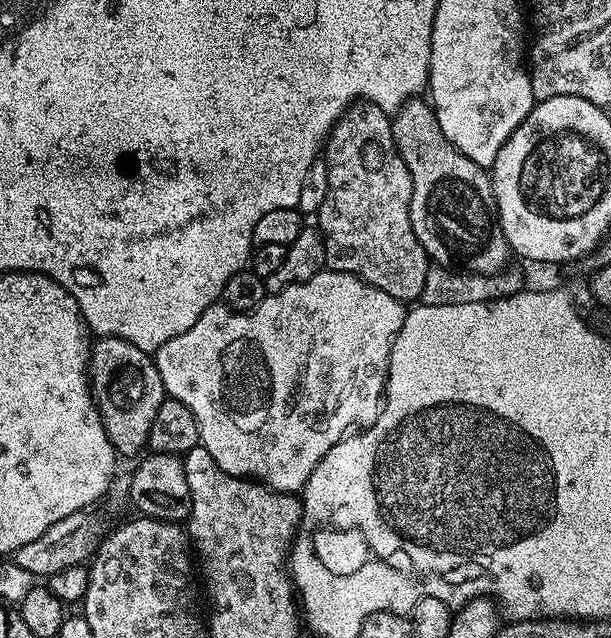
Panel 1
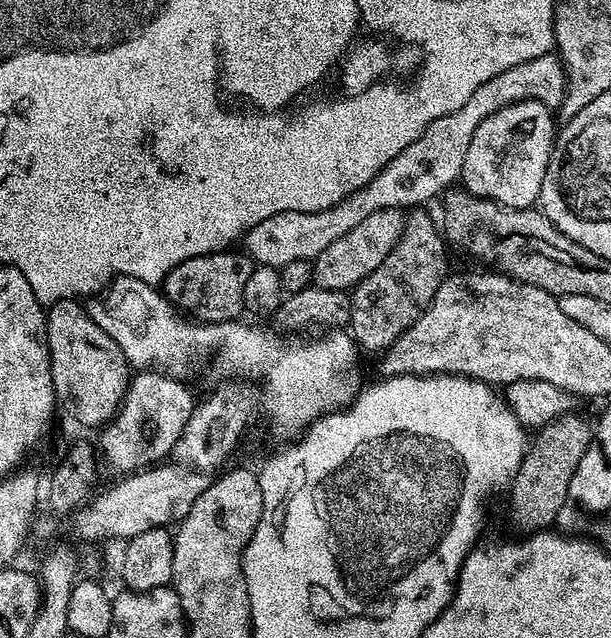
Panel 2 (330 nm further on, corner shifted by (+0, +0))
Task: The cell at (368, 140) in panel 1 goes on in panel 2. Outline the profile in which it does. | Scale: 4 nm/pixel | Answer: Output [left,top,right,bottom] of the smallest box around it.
[350,210,450,353]

